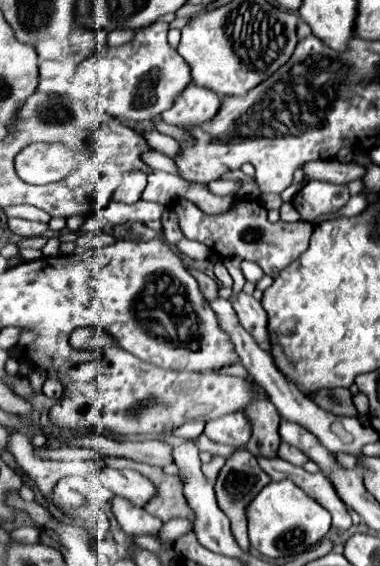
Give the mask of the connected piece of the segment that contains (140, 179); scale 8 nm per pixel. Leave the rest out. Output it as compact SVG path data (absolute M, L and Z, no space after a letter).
M132 171L132 177L128 177L122 183L122 199L116 199L116 201L134 205L134 203L138 203L142 199L144 189L146 189L146 177L140 175L140 171Z

